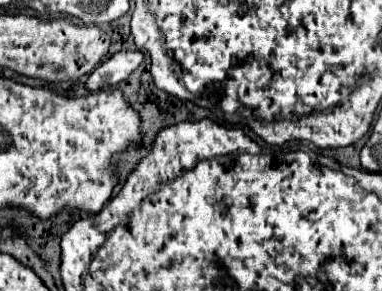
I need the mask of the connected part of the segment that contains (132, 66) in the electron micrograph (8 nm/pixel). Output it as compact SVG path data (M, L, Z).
M119 51L103 61L97 69L113 69L113 87L125 81L143 63L143 53L139 51Z

